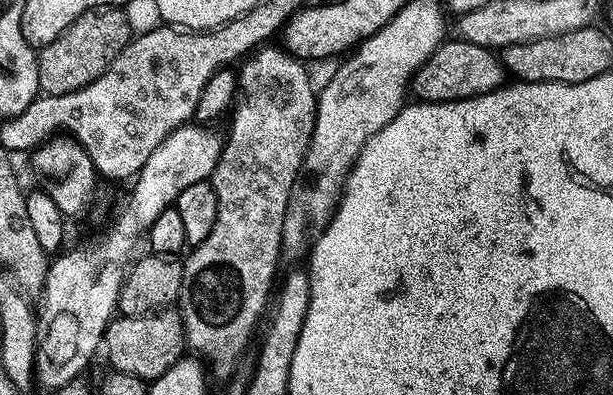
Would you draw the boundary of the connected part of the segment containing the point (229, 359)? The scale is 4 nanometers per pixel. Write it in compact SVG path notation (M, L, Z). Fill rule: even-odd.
M267 44L256 49L238 67L239 95L229 114L231 127L227 134L225 130L223 150L209 179L217 192L217 220L213 220L213 230L209 236L193 247L191 255L183 258L183 279L177 311L183 321L184 340L191 350L196 350L192 350L196 355L206 359L209 366L211 361L219 378L227 378L234 372L255 329L256 334L260 329L259 317L262 314L264 317L268 309L273 285L277 280L275 268L281 263L281 228L285 224L285 208L300 177L299 170L301 174L304 169L307 148L311 145L315 127L317 90L311 87L311 78L303 66L306 65L295 55L278 45Z

